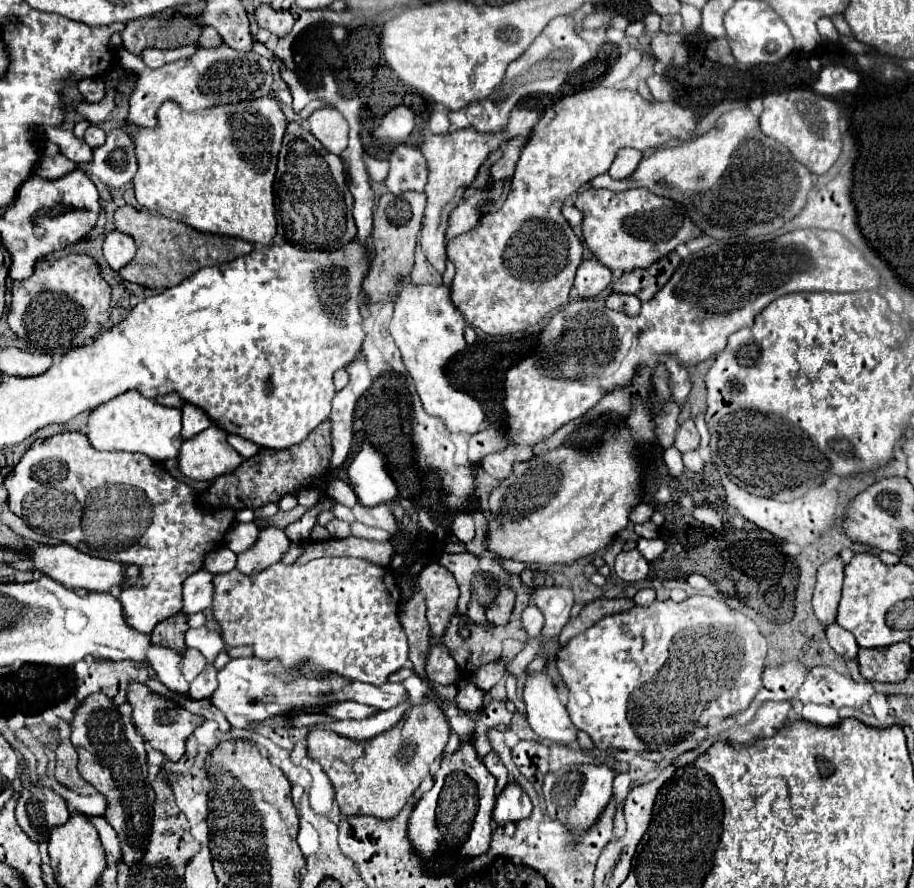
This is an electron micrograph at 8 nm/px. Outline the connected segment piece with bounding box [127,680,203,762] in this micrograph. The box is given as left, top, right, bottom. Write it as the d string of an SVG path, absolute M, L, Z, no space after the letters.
M135 680L129 682L127 702L133 706L133 722L135 722L137 732L141 732L143 738L145 738L155 750L159 750L161 754L165 754L171 762L177 762L177 760L183 756L187 738L193 734L193 730L195 730L197 726L203 724L203 718L201 718L201 716L191 714L191 712L185 710L183 706L175 706L175 704L167 702L163 694L153 692L153 690L151 690L147 684L143 684L143 682L135 682Z

